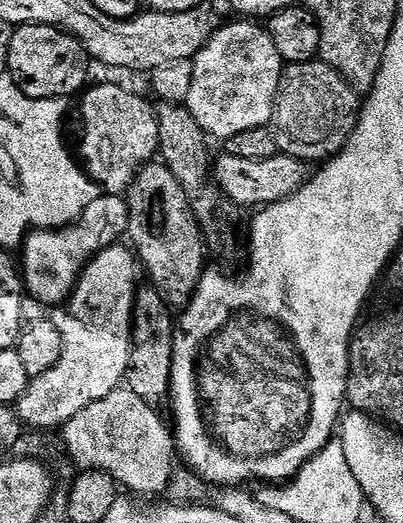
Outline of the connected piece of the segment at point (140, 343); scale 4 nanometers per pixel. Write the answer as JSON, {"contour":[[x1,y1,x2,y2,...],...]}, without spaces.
{"contour":[[153,285,138,288,133,324,133,354,129,360,127,385,145,401,168,402,171,397,171,371,175,347,175,317,165,313,167,301,162,290]]}

